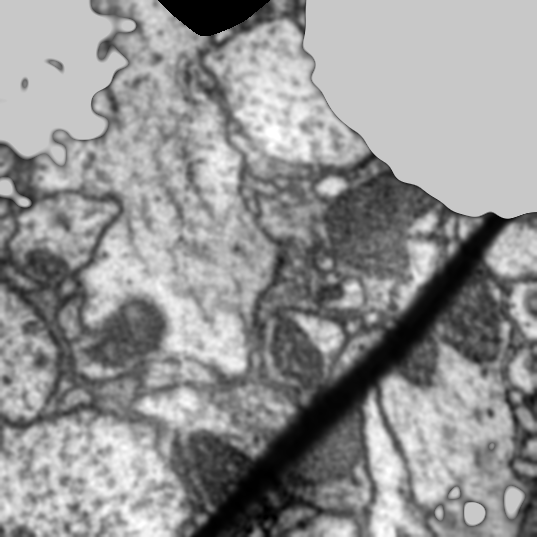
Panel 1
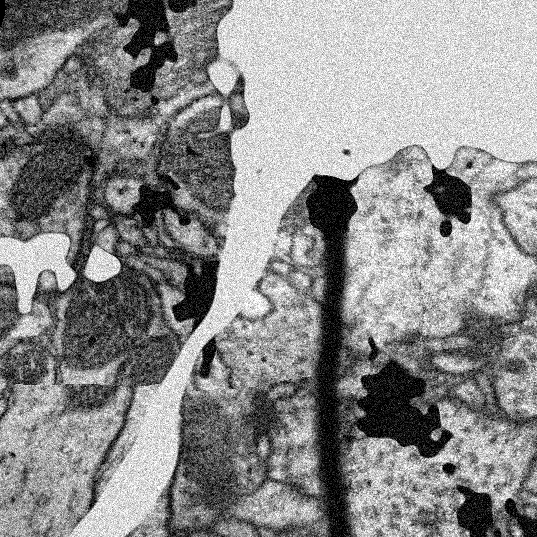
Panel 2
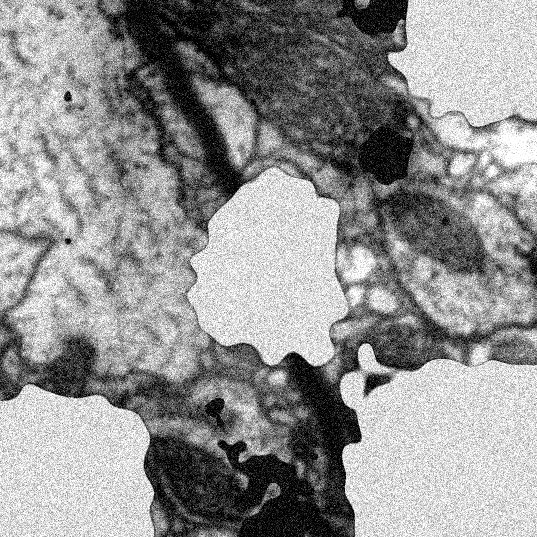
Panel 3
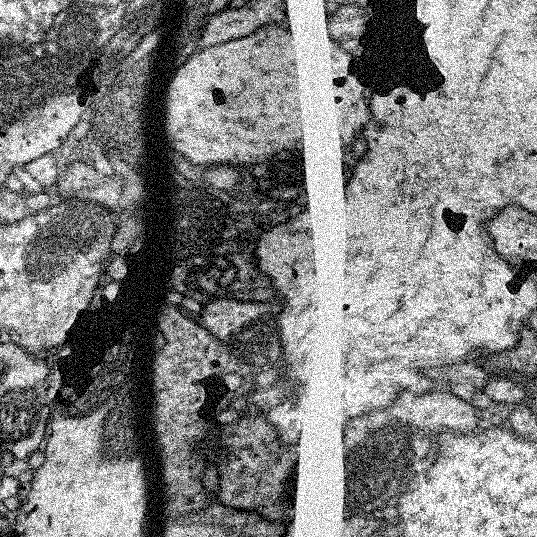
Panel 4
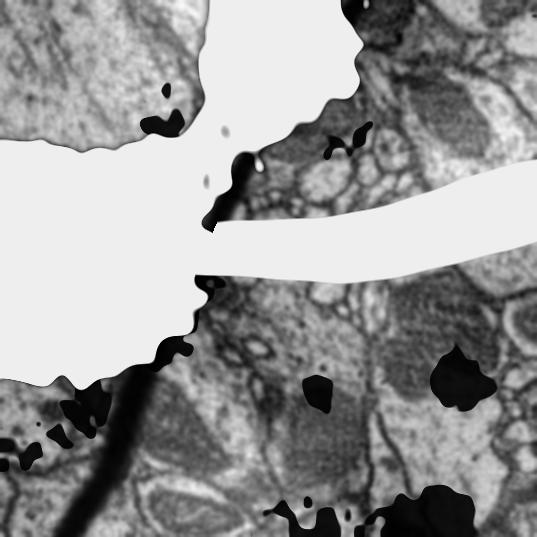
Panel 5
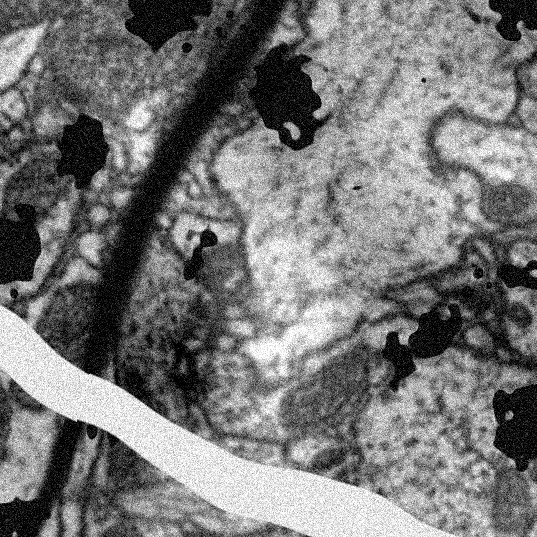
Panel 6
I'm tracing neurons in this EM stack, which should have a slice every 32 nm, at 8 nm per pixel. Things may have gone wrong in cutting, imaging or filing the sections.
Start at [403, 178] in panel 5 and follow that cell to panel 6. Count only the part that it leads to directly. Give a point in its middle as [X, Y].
[90, 247]

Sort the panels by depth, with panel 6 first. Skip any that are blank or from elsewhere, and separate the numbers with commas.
6, 4, 2, 3, 1, 5

